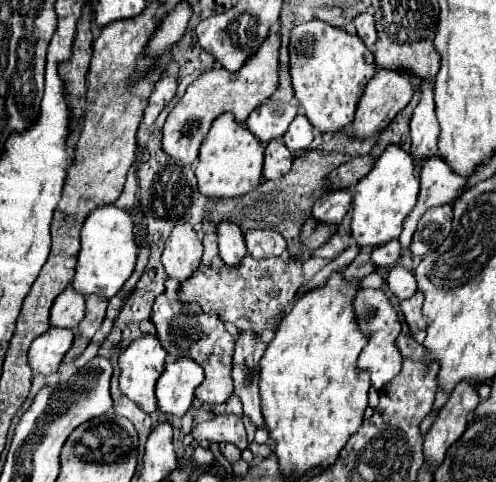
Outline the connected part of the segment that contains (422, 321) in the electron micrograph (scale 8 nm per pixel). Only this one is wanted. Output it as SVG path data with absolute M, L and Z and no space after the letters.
M416 291L410 299L400 301L400 309L404 313L404 319L410 327L410 331L418 331L418 329L426 329L426 317L422 315L422 291Z

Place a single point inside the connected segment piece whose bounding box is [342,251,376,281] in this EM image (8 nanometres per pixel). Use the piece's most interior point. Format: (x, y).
(361, 266)

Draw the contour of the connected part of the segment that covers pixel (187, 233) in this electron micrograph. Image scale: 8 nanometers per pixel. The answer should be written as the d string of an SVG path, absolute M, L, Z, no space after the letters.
M176 225L166 239L162 251L162 263L170 277L188 279L202 261L202 241L192 229L192 225Z

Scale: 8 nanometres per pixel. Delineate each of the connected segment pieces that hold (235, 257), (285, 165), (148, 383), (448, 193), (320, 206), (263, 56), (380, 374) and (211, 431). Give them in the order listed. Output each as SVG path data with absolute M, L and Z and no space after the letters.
M220 221L216 227L218 227L216 233L218 233L218 249L220 249L222 261L226 265L236 265L246 255L244 235L240 227L232 221Z
M270 141L266 145L266 155L264 155L264 169L262 177L264 179L278 179L286 175L292 167L292 153L286 149L286 145L278 141Z
M154 335L136 339L120 355L120 391L138 403L146 415L152 415L158 407L154 399L154 385L164 369L164 363L166 351Z
M434 155L430 159L424 161L422 171L420 171L420 193L418 193L418 205L414 207L414 211L408 215L402 235L400 235L400 245L402 249L410 247L412 235L416 231L416 223L418 219L436 205L444 205L444 203L454 203L458 199L458 195L464 193L466 189L466 177L454 173L446 161L440 155Z
M348 189L330 191L316 201L312 217L326 223L340 223L350 207L352 207L352 193Z
M272 29L264 43L258 47L258 51L242 65L238 71L230 73L224 67L210 69L202 73L184 93L184 97L178 101L178 105L170 111L162 133L162 147L164 151L182 161L182 163L194 163L198 157L198 149L202 139L206 137L212 121L222 113L234 113L238 121L246 121L248 115L266 101L278 87L278 69L280 69L280 31Z
M360 289L354 295L354 313L358 319L358 327L370 335L368 345L362 349L358 357L358 371L370 373L370 383L376 391L380 391L390 379L394 379L402 367L402 357L398 355L398 349L394 347L396 335L400 333L400 319L396 311L392 309L388 297L380 289Z
M216 415L212 421L204 421L192 429L192 435L196 441L208 439L214 443L234 443L240 449L248 447L246 441L246 429L242 425L242 419L236 415Z

